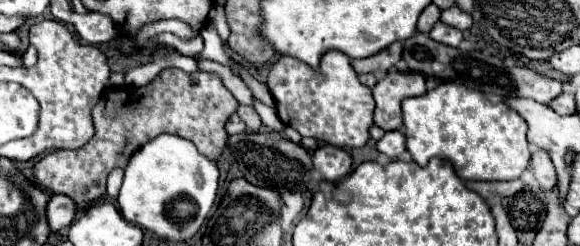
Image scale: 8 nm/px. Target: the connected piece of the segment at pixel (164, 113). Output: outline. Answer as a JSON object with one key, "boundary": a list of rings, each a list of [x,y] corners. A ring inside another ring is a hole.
{"boundary":[[[163,69],[145,87],[111,87],[95,105],[95,135],[81,149],[53,151],[35,165],[35,179],[51,193],[63,193],[79,205],[99,199],[105,193],[107,175],[115,167],[125,167],[129,157],[161,133],[185,137],[209,159],[217,159],[225,147],[225,123],[237,111],[237,99],[227,91],[215,73]]]}

